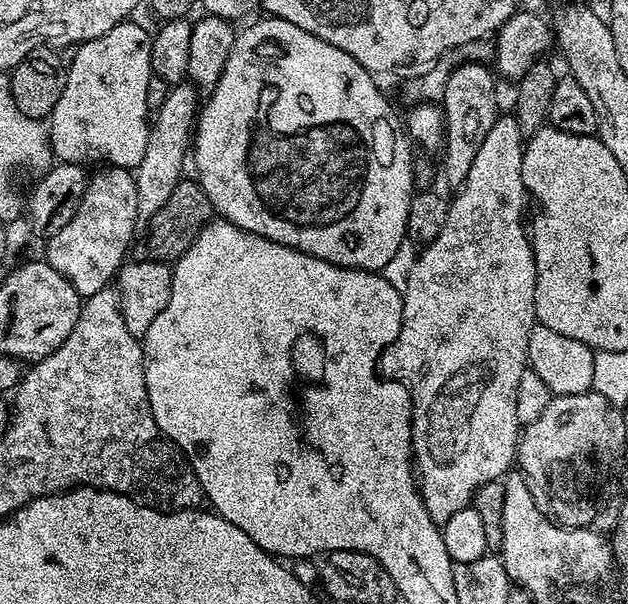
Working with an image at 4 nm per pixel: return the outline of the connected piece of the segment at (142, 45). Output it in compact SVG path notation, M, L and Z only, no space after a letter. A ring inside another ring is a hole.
M130 20L120 22L118 26L112 26L102 38L92 38L89 42L80 43L76 47L77 55L73 58L73 63L70 61L67 66L65 75L65 87L59 96L59 104L55 104L53 113L47 122L47 133L51 143L52 153L58 154L58 159L61 162L72 162L74 164L84 163L84 158L88 154L94 154L97 158L106 158L106 163L112 164L117 168L136 168L139 160L143 160L143 152L147 148L147 136L151 125L151 102L149 106L149 82L151 83L151 71L149 69L149 48L151 34L139 28Z

